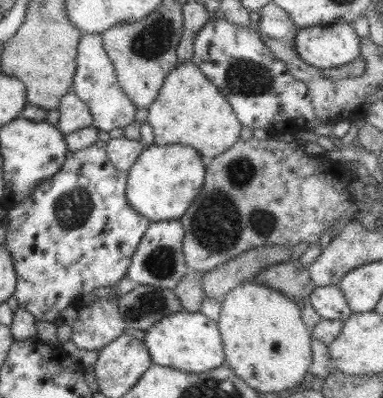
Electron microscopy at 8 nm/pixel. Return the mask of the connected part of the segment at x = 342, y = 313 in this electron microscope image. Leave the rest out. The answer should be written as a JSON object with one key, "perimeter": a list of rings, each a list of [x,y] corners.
{"perimeter":[[[338,286],[315,287],[308,297],[308,302],[322,319],[345,321],[352,314]]]}

